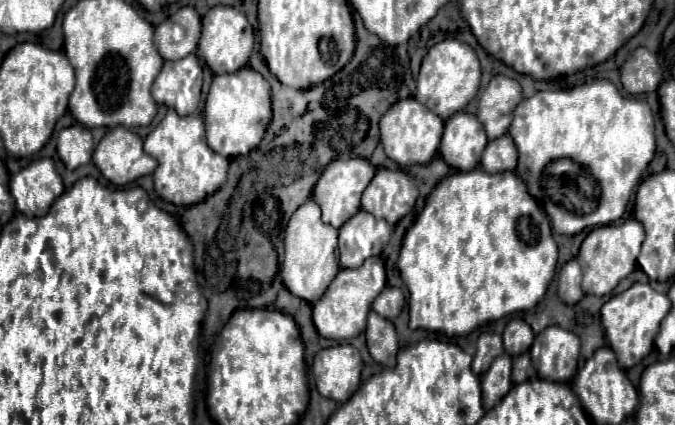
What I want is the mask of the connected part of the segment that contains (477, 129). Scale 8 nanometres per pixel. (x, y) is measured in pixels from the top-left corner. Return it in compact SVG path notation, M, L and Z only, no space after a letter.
M458 111L444 123L440 143L440 157L458 171L472 171L478 167L488 139L476 115Z

